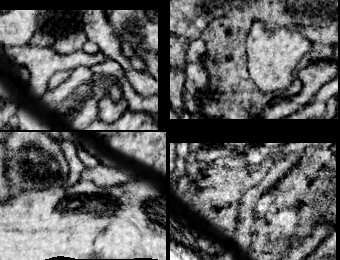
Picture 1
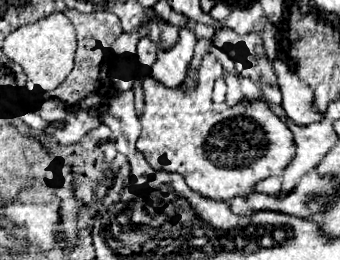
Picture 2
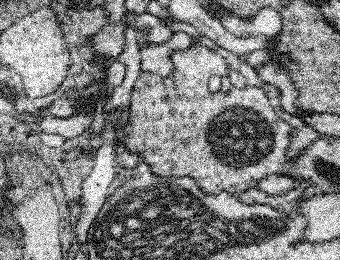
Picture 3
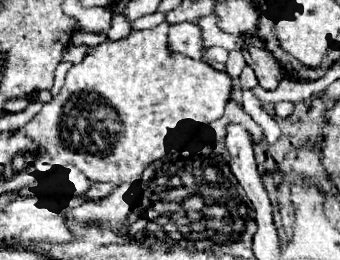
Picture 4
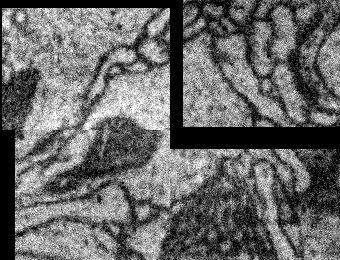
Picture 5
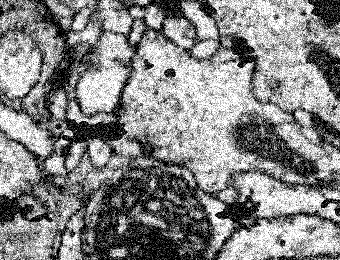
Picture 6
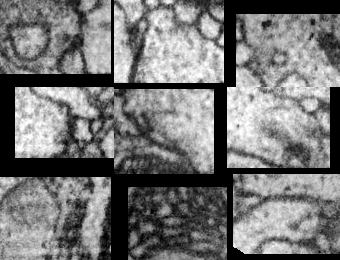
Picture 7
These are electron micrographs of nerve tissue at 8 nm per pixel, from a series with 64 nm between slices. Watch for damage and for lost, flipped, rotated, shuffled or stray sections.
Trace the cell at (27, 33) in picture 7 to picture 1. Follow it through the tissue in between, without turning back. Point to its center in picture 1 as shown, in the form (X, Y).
(272, 56)

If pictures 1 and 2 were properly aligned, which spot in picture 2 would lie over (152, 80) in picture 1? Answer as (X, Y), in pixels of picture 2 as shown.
(170, 64)

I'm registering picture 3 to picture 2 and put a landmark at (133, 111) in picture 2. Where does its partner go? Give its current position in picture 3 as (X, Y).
(133, 107)

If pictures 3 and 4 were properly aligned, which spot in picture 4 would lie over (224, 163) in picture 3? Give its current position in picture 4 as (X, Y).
(116, 154)

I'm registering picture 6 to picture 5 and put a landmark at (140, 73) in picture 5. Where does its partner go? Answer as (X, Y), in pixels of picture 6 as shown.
(217, 60)

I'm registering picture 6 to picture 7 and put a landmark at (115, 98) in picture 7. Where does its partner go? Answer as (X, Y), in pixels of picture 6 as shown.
(113, 114)

